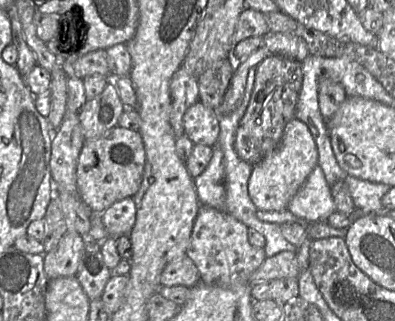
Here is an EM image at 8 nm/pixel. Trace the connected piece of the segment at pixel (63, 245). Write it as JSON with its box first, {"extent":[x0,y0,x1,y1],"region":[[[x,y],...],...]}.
{"extent":[43,228,84,279],"region":[[[68,228],[56,247],[43,255],[48,279],[76,276],[83,248],[84,237]]]}

